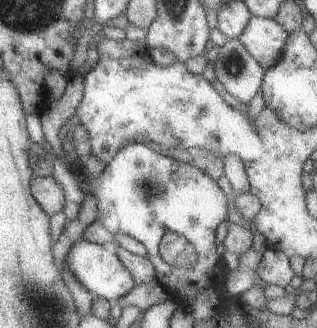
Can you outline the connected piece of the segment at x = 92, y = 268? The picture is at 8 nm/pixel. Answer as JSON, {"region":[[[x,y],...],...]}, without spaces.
{"region":[[[85,238],[77,240],[71,246],[66,260],[69,264],[69,272],[81,282],[82,286],[85,286],[89,293],[111,303],[117,303],[123,299],[136,286],[131,272],[125,268],[109,247],[87,242]]]}

